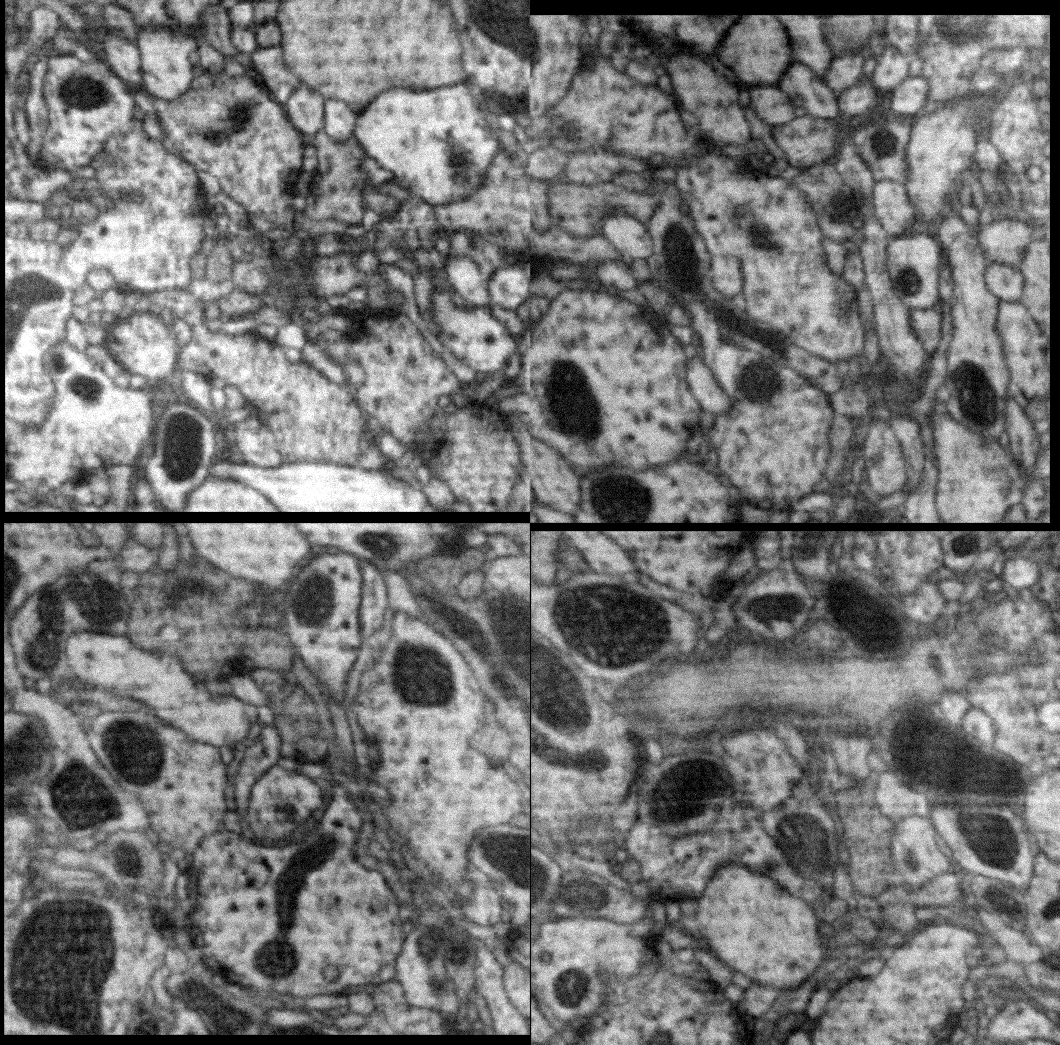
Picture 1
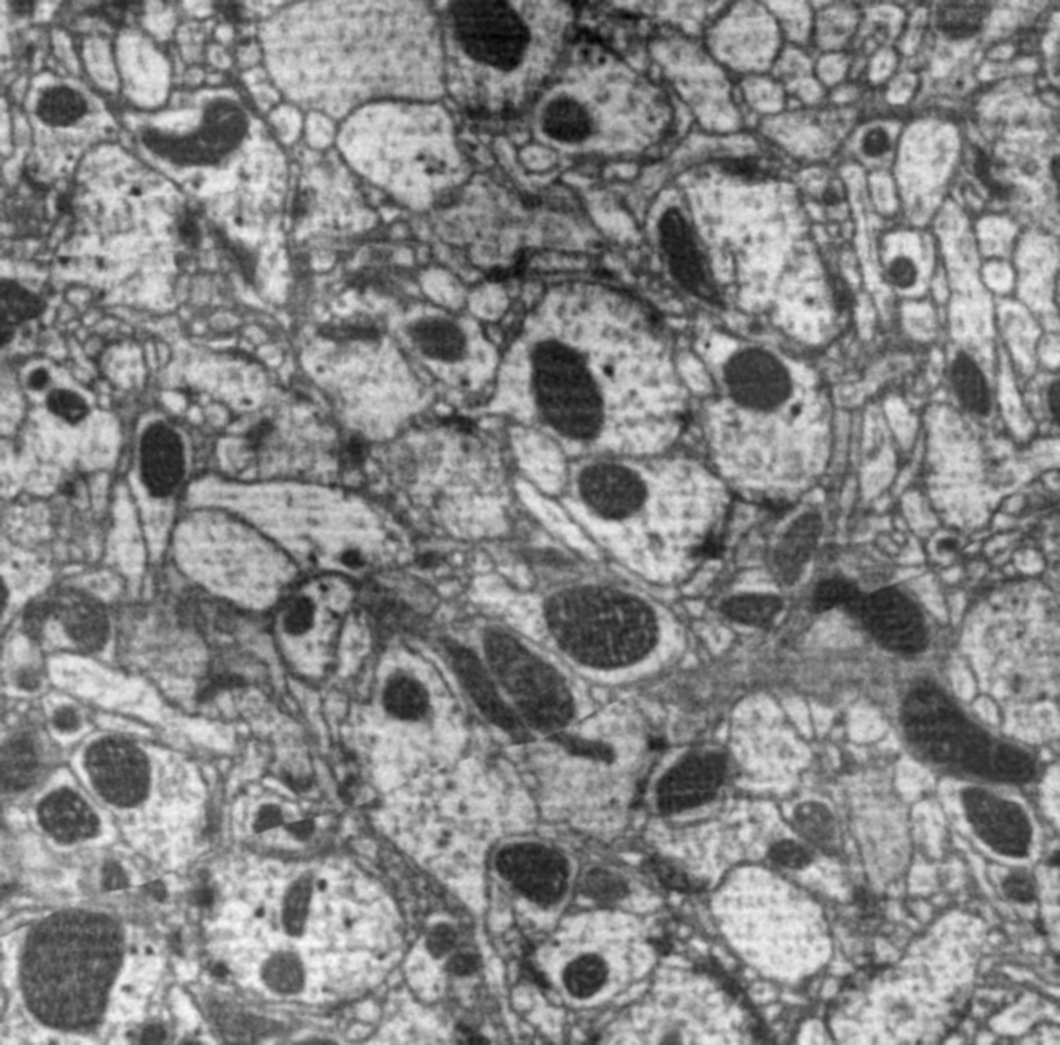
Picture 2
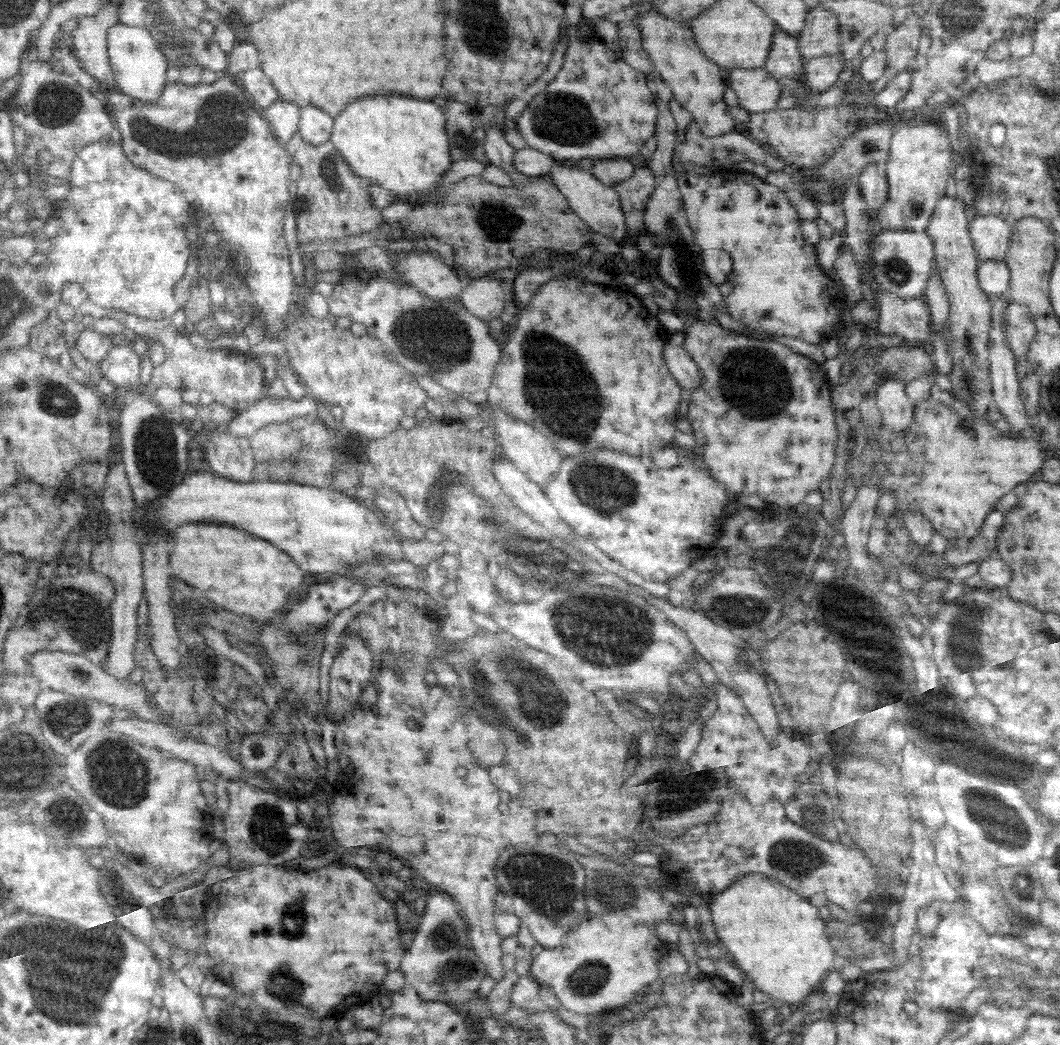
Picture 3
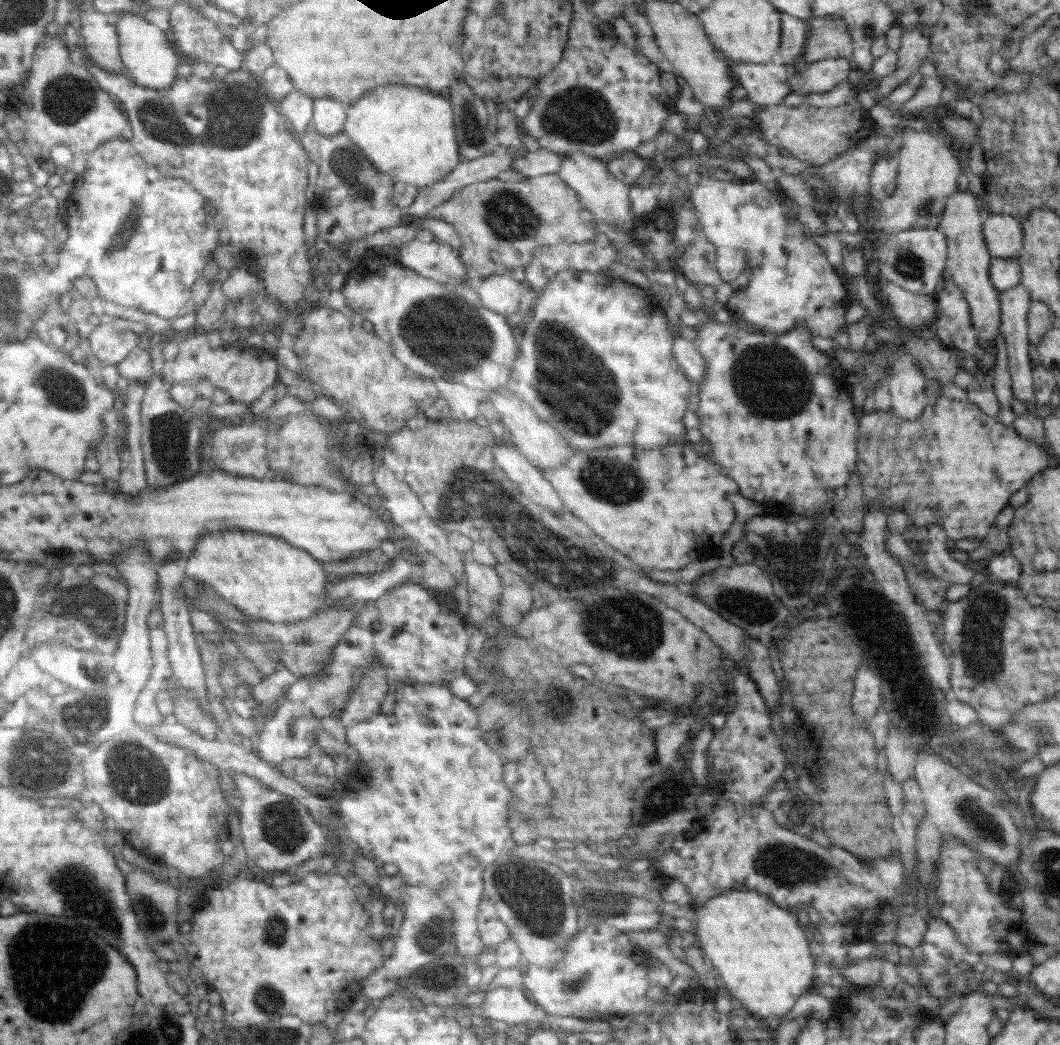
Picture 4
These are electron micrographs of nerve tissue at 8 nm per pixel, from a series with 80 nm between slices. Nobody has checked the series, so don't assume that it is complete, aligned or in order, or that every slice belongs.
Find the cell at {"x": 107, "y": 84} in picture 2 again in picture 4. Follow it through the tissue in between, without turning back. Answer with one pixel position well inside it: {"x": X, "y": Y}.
{"x": 98, "y": 31}

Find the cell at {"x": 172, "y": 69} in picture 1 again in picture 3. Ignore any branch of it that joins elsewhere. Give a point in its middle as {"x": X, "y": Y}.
{"x": 139, "y": 65}

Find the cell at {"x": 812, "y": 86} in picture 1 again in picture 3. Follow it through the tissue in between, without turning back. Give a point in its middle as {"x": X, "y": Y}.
{"x": 784, "y": 62}

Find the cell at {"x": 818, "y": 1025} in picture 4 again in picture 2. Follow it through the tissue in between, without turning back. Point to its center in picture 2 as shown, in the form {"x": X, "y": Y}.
{"x": 813, "y": 1043}

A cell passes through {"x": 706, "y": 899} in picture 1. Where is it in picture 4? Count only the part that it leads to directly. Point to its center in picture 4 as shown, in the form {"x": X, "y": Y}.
{"x": 761, "y": 952}

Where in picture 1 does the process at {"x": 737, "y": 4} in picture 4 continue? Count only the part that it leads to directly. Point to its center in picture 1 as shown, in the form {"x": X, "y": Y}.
{"x": 758, "y": 49}

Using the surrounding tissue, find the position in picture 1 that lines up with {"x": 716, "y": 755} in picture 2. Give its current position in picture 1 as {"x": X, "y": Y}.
{"x": 703, "y": 768}

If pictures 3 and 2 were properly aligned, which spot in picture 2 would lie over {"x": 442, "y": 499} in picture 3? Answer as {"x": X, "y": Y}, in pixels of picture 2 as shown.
{"x": 445, "y": 500}

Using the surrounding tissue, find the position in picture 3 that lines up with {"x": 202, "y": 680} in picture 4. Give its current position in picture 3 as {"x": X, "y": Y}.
{"x": 186, "y": 684}

